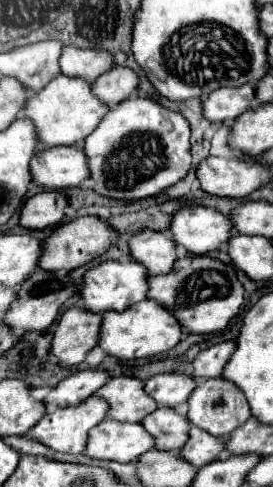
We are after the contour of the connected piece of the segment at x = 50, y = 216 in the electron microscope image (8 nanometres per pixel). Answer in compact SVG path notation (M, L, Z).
M39 192L31 196L21 208L19 226L31 230L45 230L47 226L55 226L63 220L63 208L67 206L67 198L63 192Z

